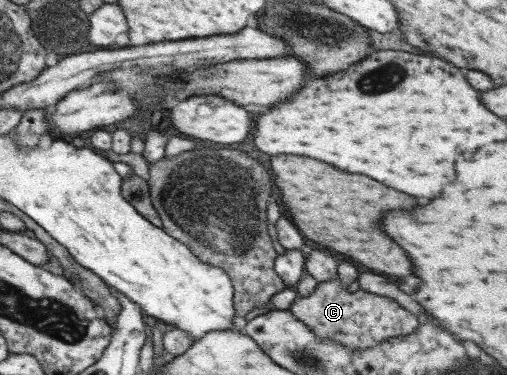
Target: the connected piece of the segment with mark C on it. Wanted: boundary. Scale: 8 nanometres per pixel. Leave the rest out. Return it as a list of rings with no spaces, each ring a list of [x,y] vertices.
[[[338,276],[317,283],[308,296],[295,296],[287,310],[318,338],[332,338],[350,350],[366,350],[389,338],[412,334],[416,328],[416,318],[397,302],[360,289],[350,293]]]

